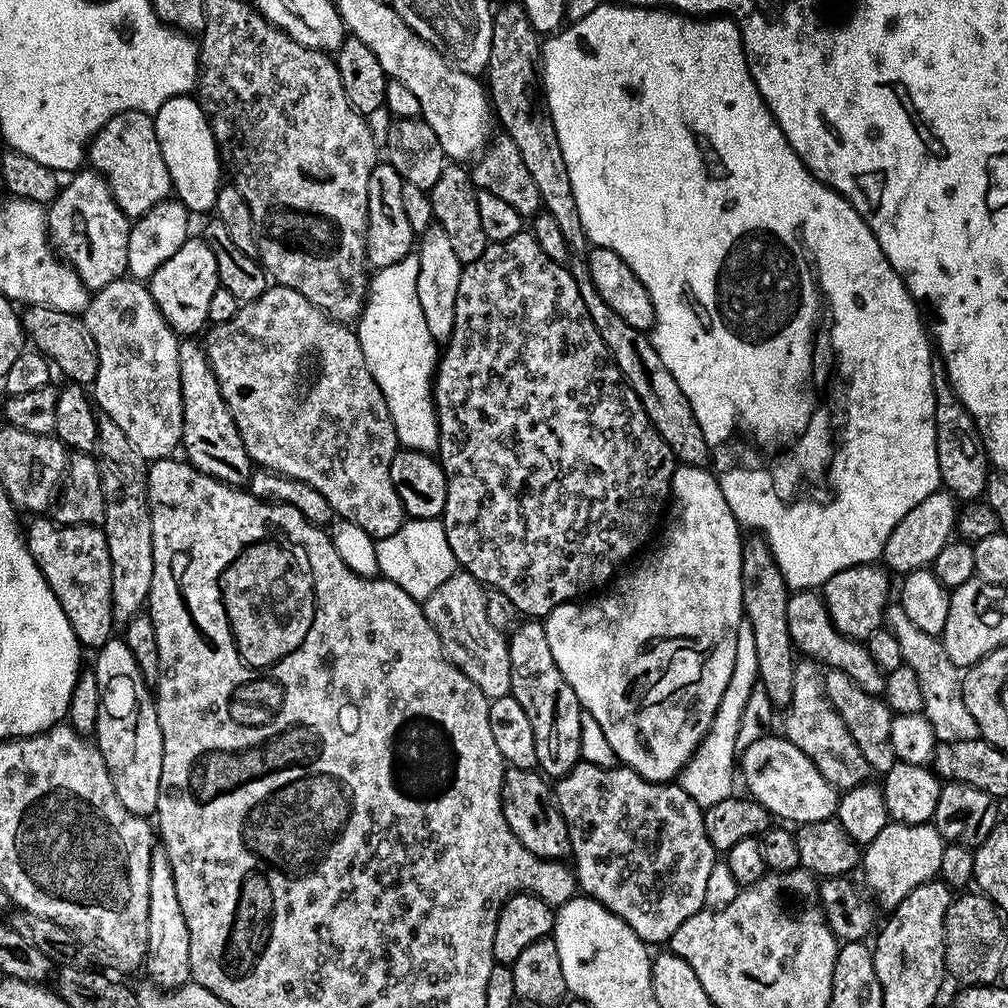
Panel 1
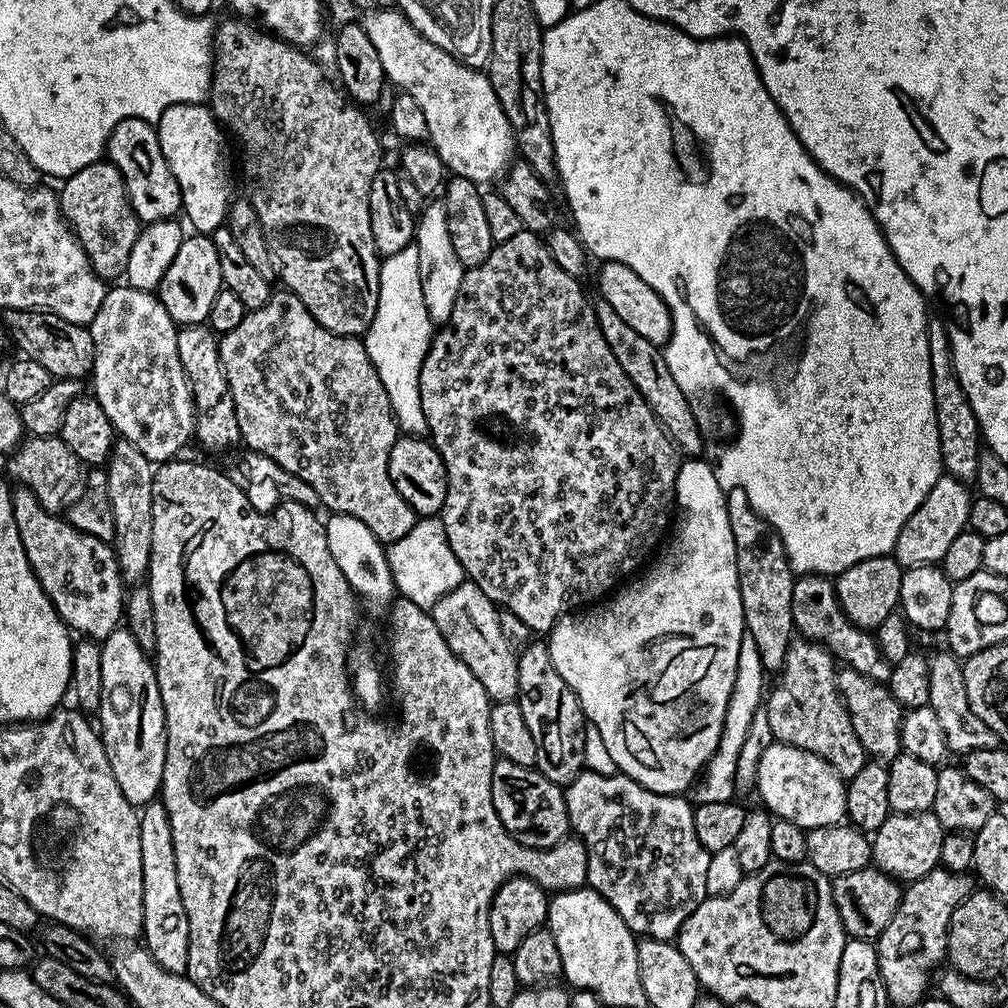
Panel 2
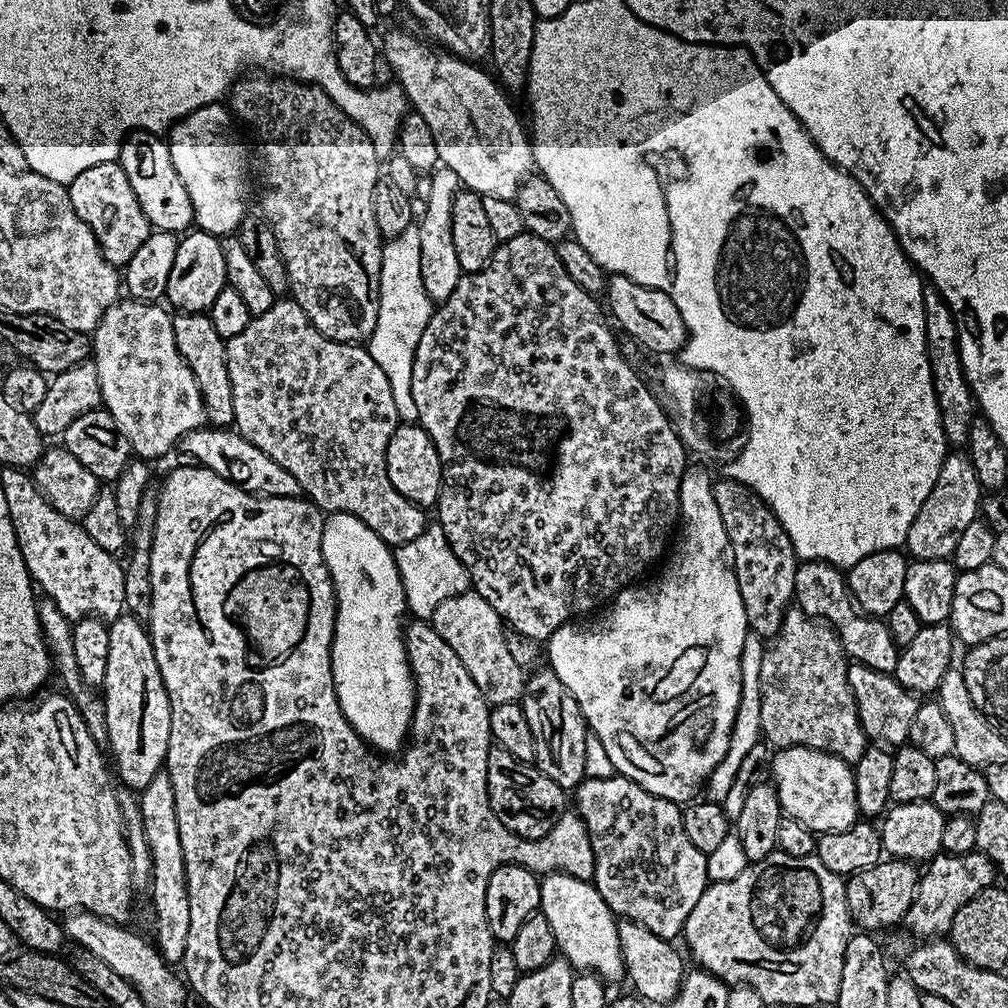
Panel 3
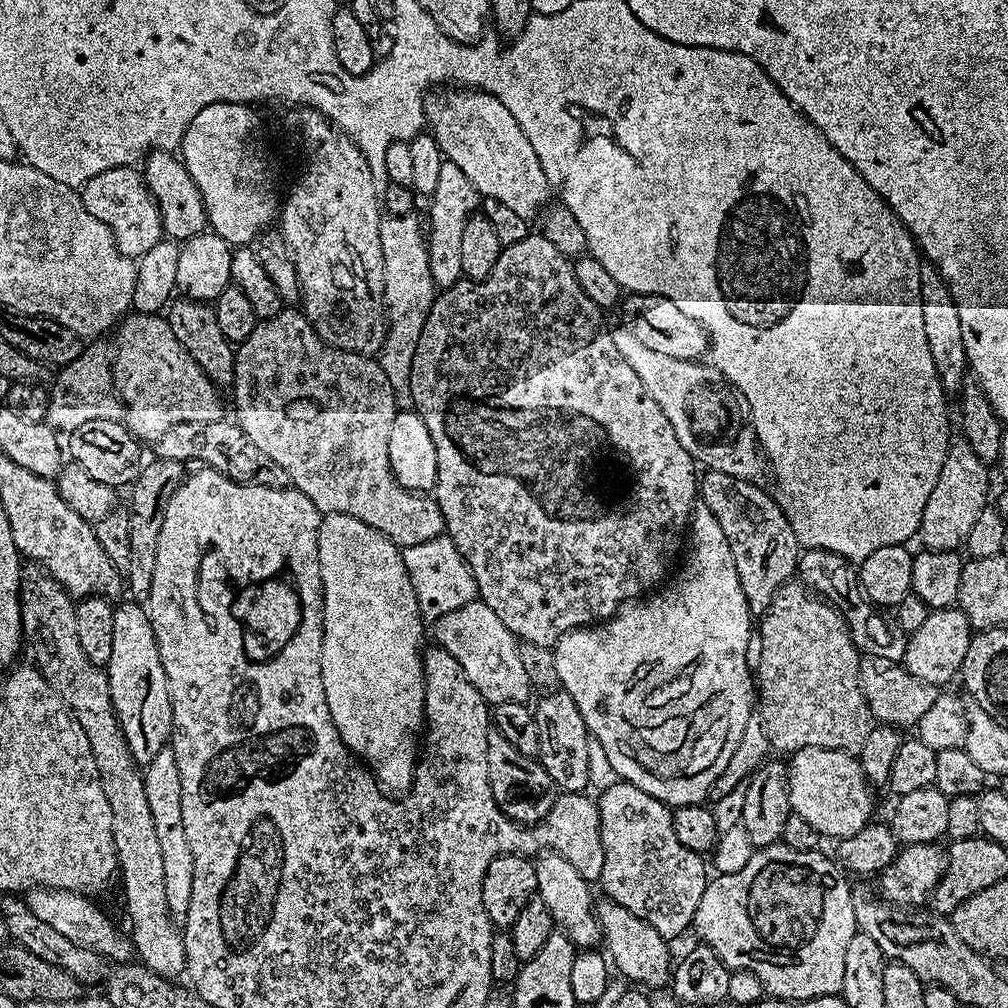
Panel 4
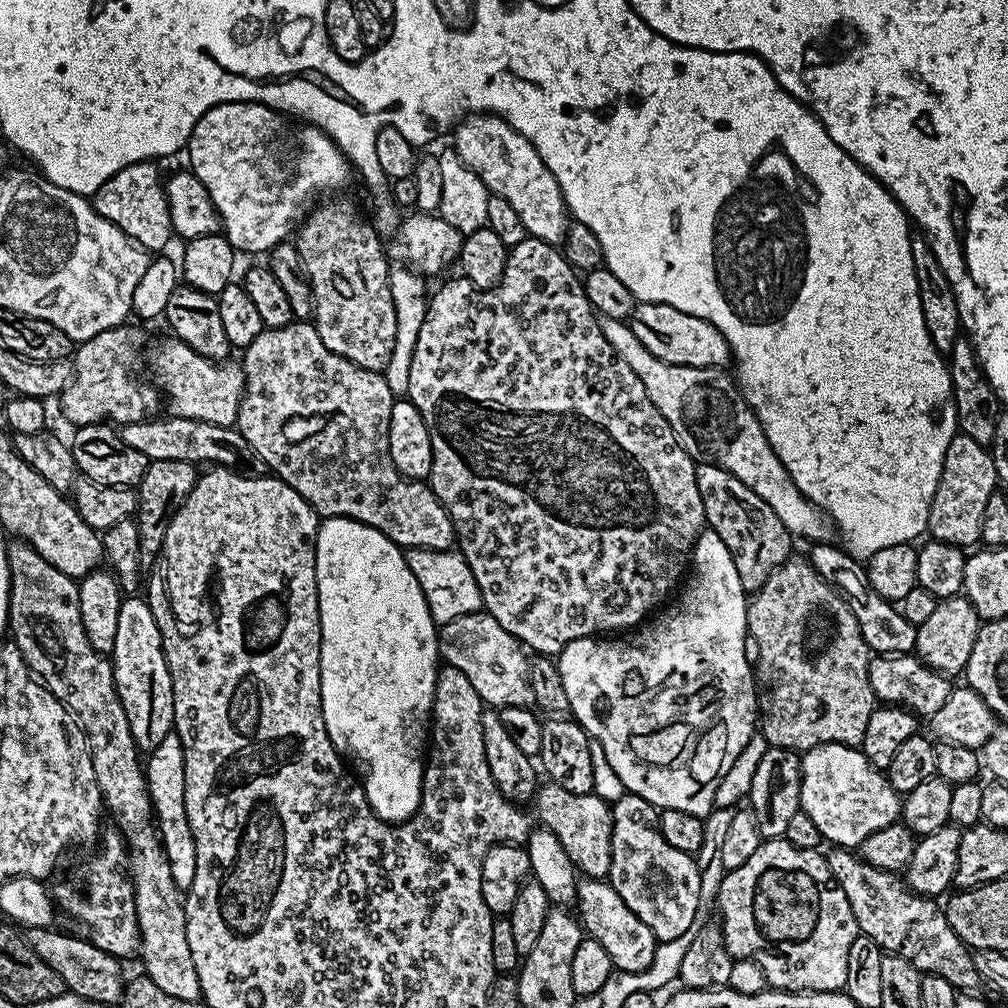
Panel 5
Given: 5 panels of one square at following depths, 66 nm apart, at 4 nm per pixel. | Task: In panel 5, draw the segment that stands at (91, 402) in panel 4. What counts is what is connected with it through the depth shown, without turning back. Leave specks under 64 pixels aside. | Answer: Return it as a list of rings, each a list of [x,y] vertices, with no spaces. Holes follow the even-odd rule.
[[[131,323],[119,324],[116,328],[102,330],[94,338],[79,341],[71,357],[72,381],[58,397],[60,412],[72,423],[98,424],[112,421],[115,425],[133,424],[151,417],[156,407],[161,407],[162,396],[155,387],[143,388],[136,376],[136,359],[140,356],[140,336],[131,328]]]

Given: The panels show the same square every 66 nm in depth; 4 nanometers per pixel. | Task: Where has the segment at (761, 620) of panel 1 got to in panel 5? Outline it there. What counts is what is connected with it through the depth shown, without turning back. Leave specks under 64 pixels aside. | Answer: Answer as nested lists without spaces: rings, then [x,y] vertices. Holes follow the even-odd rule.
[[[717,464],[696,465],[698,478],[698,494],[702,494],[702,506],[707,527],[713,528],[726,542],[726,550],[730,550],[730,558],[734,558],[734,566],[738,570],[738,578],[742,578],[745,593],[755,594],[766,582],[766,578],[778,566],[782,566],[793,555],[792,533],[782,526],[782,518],[774,514],[746,482],[734,478],[732,472],[720,468]]]

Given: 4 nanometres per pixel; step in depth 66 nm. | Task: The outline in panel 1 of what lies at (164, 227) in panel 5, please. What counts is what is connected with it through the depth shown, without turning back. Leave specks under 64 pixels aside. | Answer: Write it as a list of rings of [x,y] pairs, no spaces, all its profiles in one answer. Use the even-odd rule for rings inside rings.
[[[80,170],[61,187],[48,210],[48,234],[59,255],[76,269],[90,290],[110,285],[128,271],[126,250],[132,224],[112,196],[112,187],[95,170]]]

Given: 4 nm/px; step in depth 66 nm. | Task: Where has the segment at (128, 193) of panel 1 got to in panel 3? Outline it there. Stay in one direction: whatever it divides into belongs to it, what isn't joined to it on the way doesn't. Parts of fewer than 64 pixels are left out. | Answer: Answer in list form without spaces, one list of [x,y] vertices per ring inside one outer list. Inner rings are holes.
[[[139,130],[129,132],[120,146],[118,163],[122,170],[126,170],[126,178],[130,178],[130,187],[134,190],[134,198],[138,198],[142,214],[146,214],[149,225],[155,231],[184,234],[193,227],[194,206],[190,202],[190,194],[186,194],[186,186],[182,186],[178,170],[174,170],[167,143],[157,133]]]

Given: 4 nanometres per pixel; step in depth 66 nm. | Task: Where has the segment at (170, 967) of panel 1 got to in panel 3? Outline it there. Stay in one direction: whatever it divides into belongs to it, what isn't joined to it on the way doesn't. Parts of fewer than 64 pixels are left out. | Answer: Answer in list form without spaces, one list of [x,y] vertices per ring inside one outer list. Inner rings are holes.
[[[167,771],[154,774],[150,786],[139,789],[138,799],[152,859],[150,893],[152,892],[152,912],[156,915],[154,945],[169,965],[176,966],[184,959],[186,938],[190,934],[190,898],[186,886],[182,838],[178,838],[178,810],[174,810],[174,786],[170,784]]]

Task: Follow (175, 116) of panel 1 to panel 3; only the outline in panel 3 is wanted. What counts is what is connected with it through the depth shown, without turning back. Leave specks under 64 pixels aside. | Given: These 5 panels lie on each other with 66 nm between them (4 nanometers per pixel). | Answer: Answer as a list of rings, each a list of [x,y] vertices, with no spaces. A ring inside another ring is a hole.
[[[217,102],[202,106],[183,120],[176,121],[166,136],[172,165],[174,170],[178,170],[178,178],[182,178],[182,186],[186,186],[186,194],[190,194],[190,202],[194,206],[195,227],[201,232],[221,238],[233,235],[249,211],[248,152],[244,149],[243,142],[236,137],[232,124],[234,125],[234,120],[229,109],[223,103]]]

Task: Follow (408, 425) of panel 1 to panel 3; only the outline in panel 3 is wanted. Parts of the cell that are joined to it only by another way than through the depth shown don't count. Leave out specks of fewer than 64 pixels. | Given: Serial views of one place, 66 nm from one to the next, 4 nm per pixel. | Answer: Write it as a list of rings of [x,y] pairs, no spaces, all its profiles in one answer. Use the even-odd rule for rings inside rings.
[[[413,226],[402,230],[402,234],[391,237],[383,245],[384,253],[380,259],[380,301],[378,302],[378,322],[374,326],[372,336],[366,341],[369,354],[382,366],[382,374],[390,382],[390,390],[394,394],[394,406],[398,410],[400,420],[412,422],[416,420],[416,407],[412,393],[412,371],[414,358],[418,350],[418,342],[426,330],[429,318],[434,311],[434,301],[426,294],[426,286],[422,286],[422,250],[420,249],[420,229]]]

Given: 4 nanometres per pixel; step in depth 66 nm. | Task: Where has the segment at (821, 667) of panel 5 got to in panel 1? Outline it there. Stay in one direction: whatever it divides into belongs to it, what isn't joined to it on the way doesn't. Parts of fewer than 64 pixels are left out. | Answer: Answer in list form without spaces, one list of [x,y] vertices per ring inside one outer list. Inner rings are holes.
[[[797,659],[794,670],[794,698],[788,703],[783,716],[784,739],[798,746],[798,750],[802,750],[802,754],[806,754],[806,758],[810,758],[814,766],[818,766],[818,774],[822,774],[822,778],[826,778],[826,782],[833,788],[853,788],[869,779],[870,769],[866,758],[858,742],[854,742],[850,730],[846,730],[846,722],[842,722],[838,710],[834,710],[834,706],[828,701],[824,689],[824,672],[815,660]]]

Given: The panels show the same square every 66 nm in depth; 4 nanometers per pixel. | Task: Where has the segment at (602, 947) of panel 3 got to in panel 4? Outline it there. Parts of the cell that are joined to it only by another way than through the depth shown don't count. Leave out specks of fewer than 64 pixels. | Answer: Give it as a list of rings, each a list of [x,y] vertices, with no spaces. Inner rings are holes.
[[[544,854],[535,861],[536,890],[538,899],[546,902],[546,910],[550,910],[552,923],[559,931],[568,936],[577,949],[592,950],[601,943],[600,923],[596,920],[596,910],[589,881],[574,870],[574,866],[566,857],[559,854]]]

